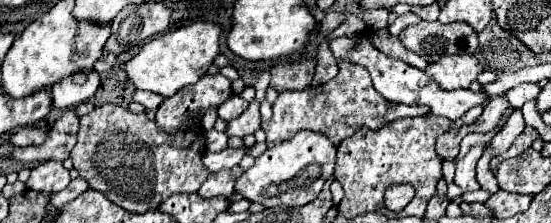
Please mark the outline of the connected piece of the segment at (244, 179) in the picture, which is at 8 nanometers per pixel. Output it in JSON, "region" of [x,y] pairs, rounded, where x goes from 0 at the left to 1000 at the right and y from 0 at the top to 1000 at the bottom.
{"region":[[[548,587],[537,596],[530,623],[497,641],[472,704],[465,704],[461,740],[432,794],[428,865],[479,928],[555,919],[577,883],[584,830],[603,794],[606,740],[610,740],[610,650],[581,596]]]}

